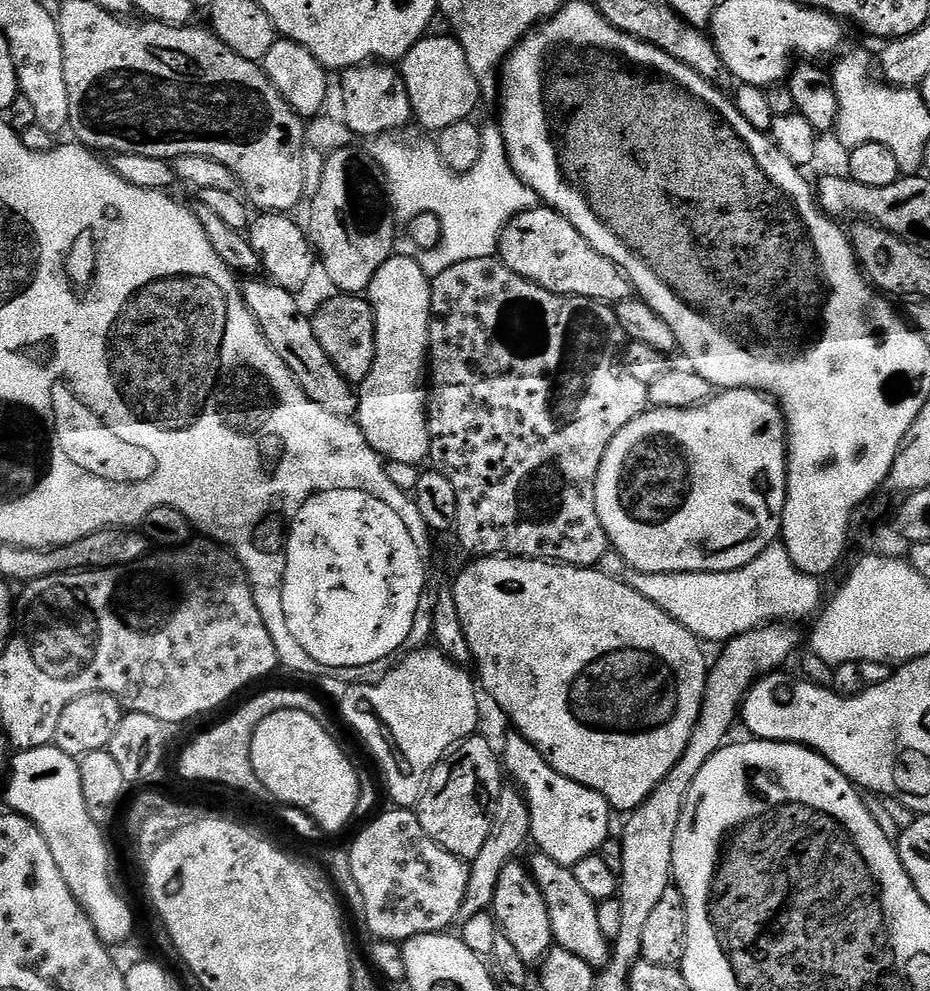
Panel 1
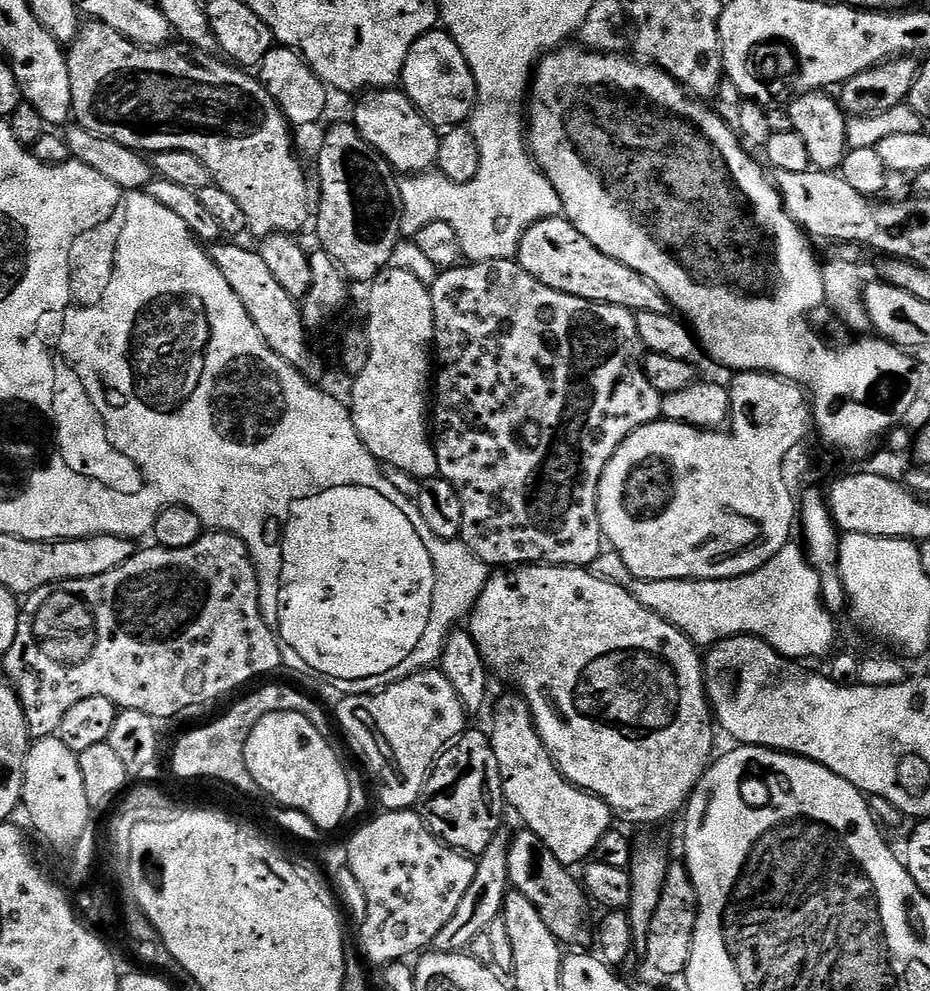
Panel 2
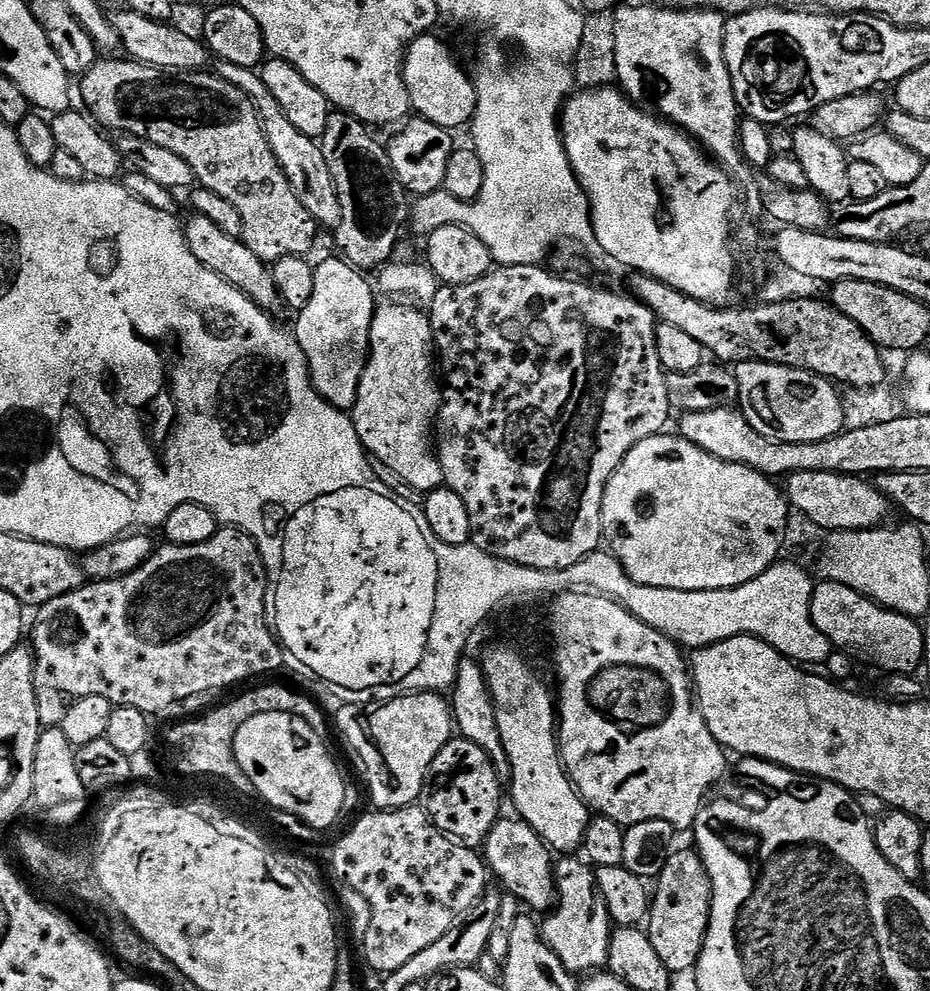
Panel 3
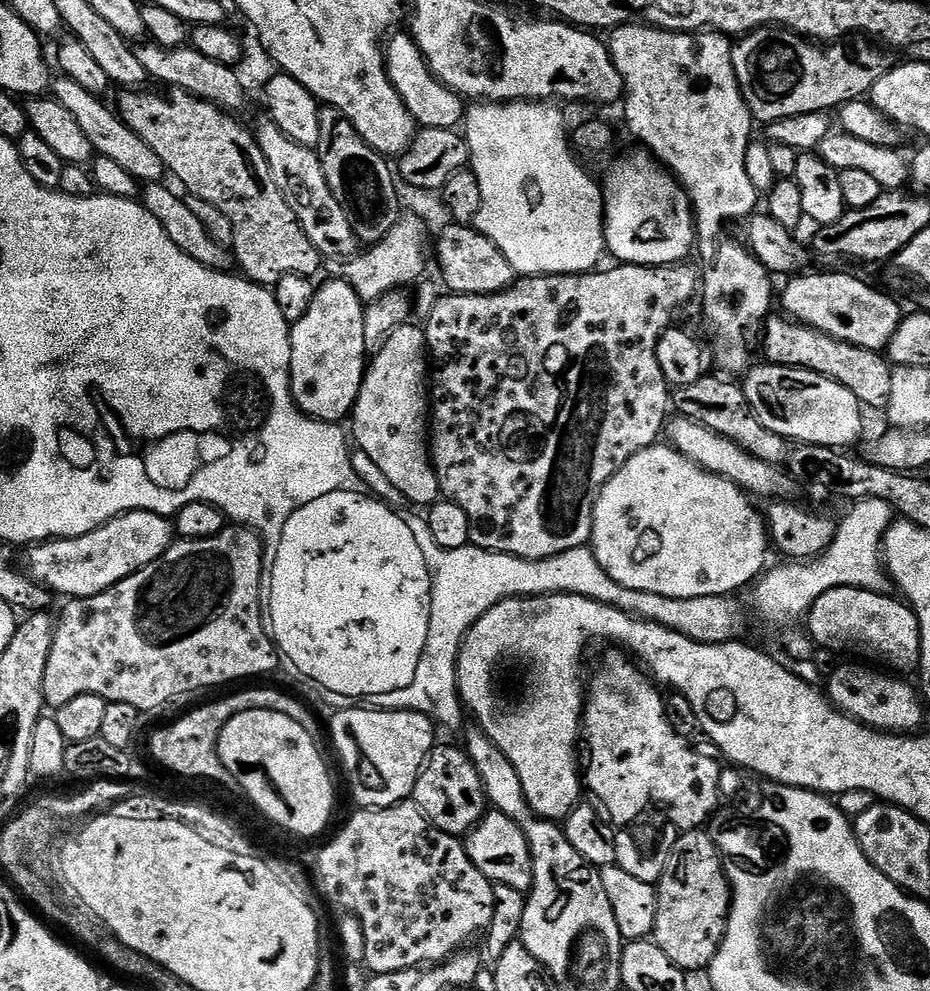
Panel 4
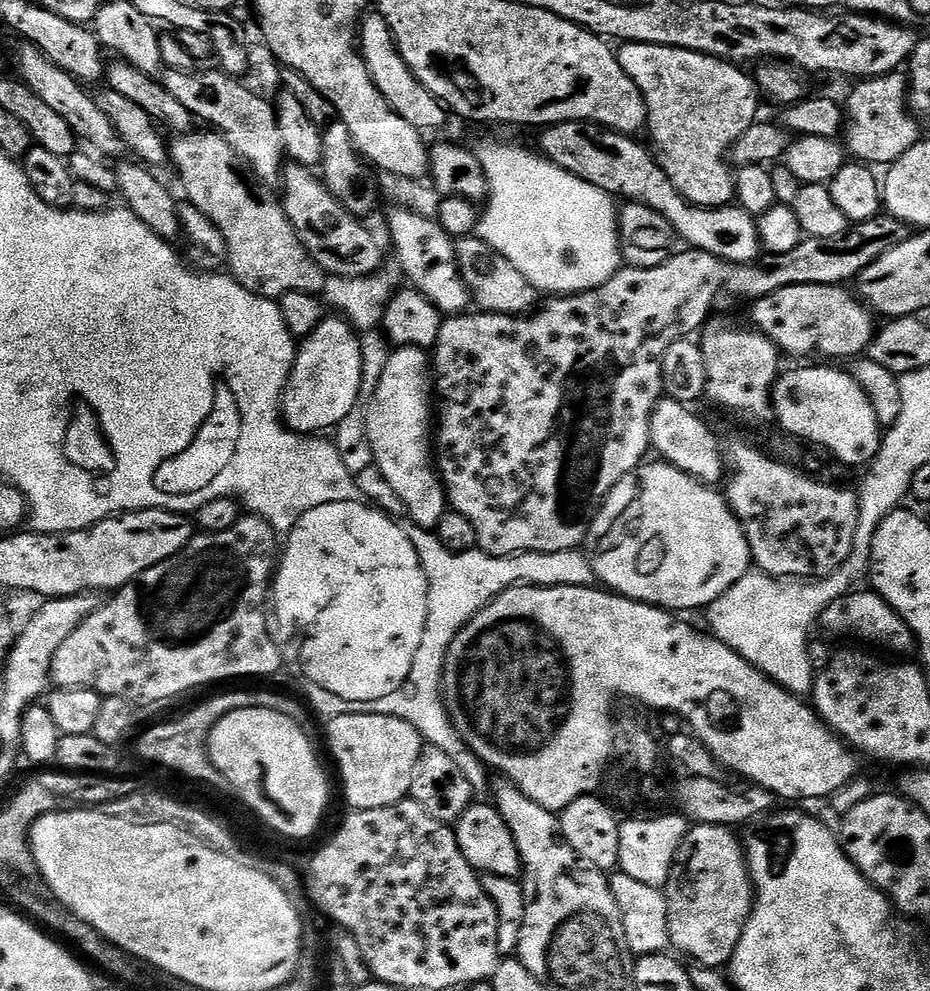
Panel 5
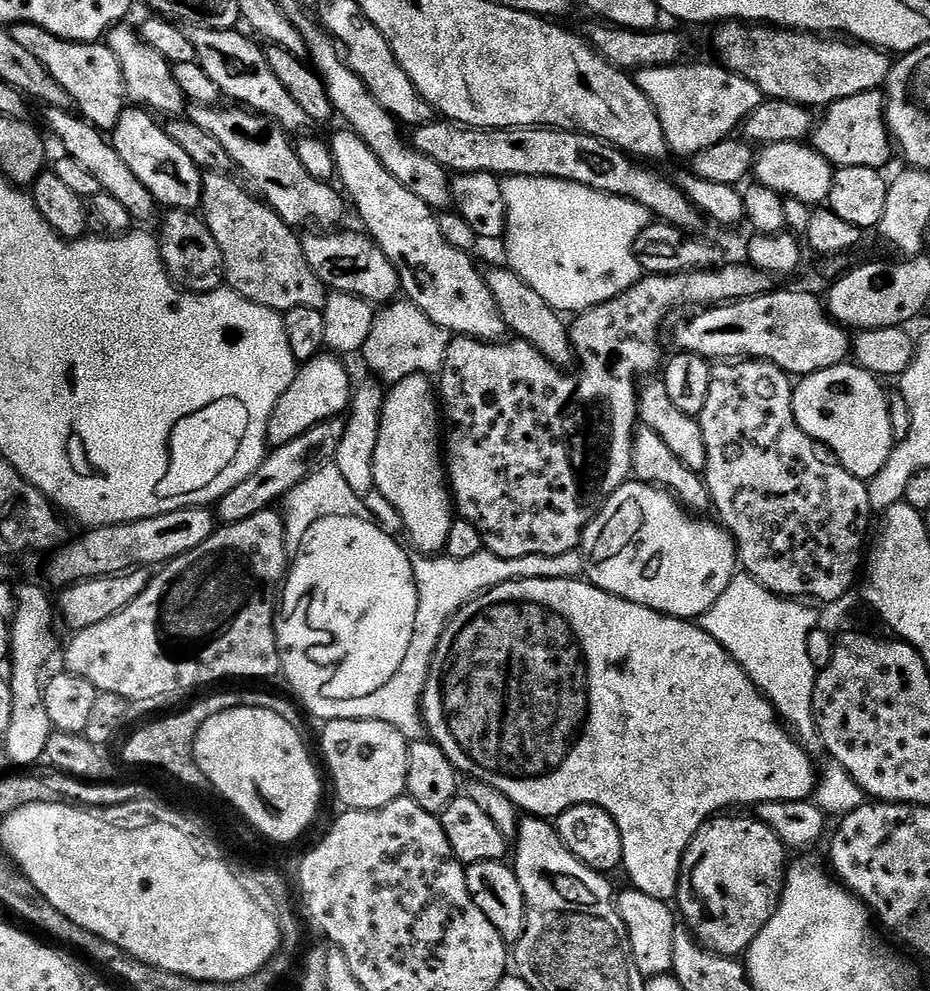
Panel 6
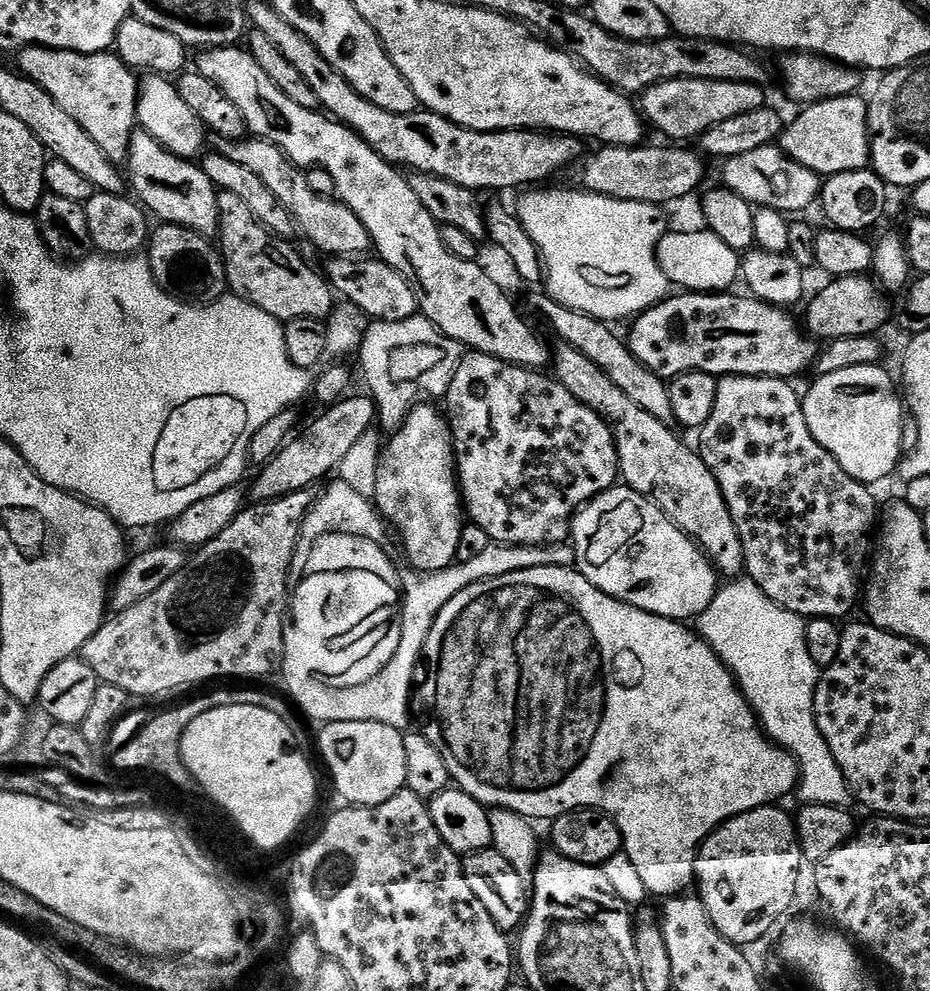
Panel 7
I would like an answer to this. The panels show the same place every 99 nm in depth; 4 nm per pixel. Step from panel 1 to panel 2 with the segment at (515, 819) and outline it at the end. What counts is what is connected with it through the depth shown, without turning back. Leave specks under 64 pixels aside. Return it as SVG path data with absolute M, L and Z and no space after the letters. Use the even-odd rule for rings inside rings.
M498 834L486 846L486 850L476 860L476 873L474 882L466 889L458 910L454 910L454 918L442 926L442 930L434 941L435 951L438 952L464 952L468 944L474 943L492 927L492 921L501 919L504 911L504 899L509 894L510 862L508 861L509 837Z

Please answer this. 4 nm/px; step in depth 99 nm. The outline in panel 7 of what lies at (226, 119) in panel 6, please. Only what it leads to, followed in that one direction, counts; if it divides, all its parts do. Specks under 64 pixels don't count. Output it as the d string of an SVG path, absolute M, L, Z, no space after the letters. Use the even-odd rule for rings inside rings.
M245 138L220 140L218 150L226 158L234 158L234 162L242 162L242 166L247 166L254 174L258 174L258 178L270 186L270 191L278 194L282 206L290 210L299 235L304 235L318 251L325 252L325 257L360 258L367 253L364 252L367 248L369 251L373 247L366 226L362 226L358 214L354 214L354 210L350 210L339 199L314 194L314 190L310 190L307 175L288 161L278 146L259 138Z

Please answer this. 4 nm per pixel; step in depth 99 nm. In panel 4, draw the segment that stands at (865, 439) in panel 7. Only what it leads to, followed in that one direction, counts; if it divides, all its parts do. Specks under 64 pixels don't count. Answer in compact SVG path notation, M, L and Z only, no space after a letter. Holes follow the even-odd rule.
M771 362L765 365L765 368L753 367L743 377L742 387L758 422L762 422L766 430L791 440L801 440L804 444L825 444L841 450L851 449L851 444L859 438L860 431L864 428L864 416L860 413L862 411L860 400L854 398L854 394L850 394L846 386L805 368L784 368L781 364Z

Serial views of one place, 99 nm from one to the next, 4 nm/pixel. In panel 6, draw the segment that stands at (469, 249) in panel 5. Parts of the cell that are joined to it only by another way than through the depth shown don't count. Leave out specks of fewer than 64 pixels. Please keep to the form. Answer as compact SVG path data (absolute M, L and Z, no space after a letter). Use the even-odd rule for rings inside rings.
M507 266L487 269L486 279L490 294L494 294L494 302L500 308L500 317L504 319L505 329L513 337L534 346L557 368L567 369L573 363L574 353L570 339L570 328L567 323L563 324L560 321L563 320L561 313L553 310L536 291L530 290L530 286L525 280L521 276L517 276Z

